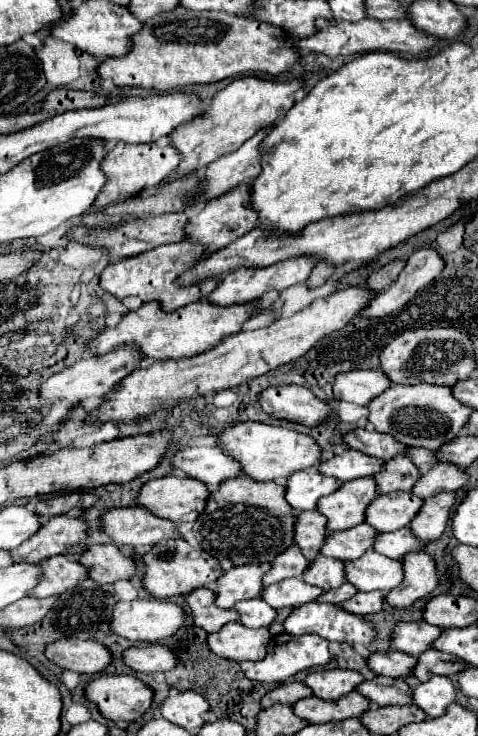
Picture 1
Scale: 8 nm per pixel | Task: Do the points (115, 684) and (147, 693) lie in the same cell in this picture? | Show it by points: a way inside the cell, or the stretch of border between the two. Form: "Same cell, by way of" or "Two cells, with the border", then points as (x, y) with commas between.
Same cell, by way of (124, 684), (130, 692)

